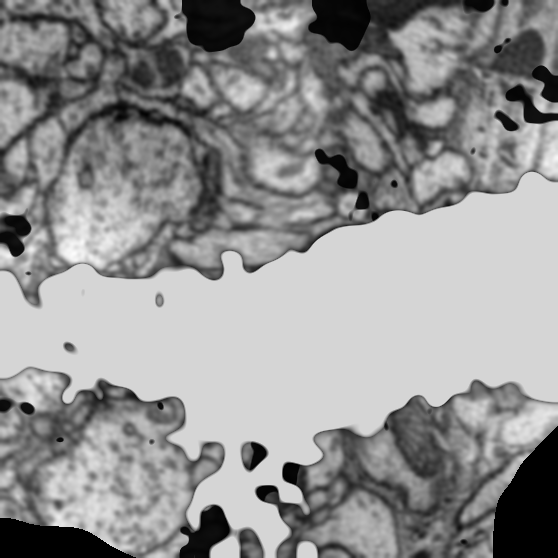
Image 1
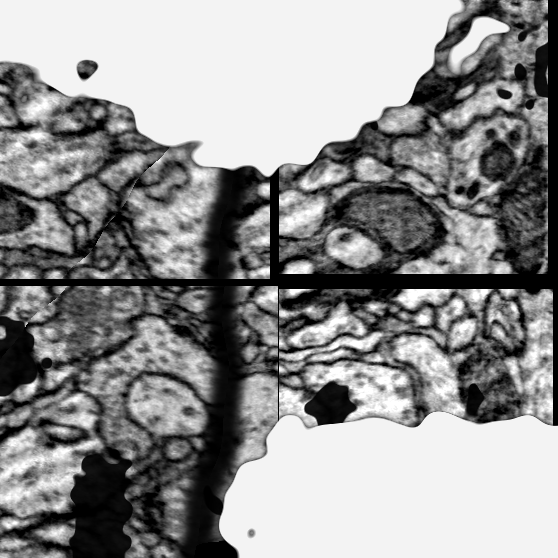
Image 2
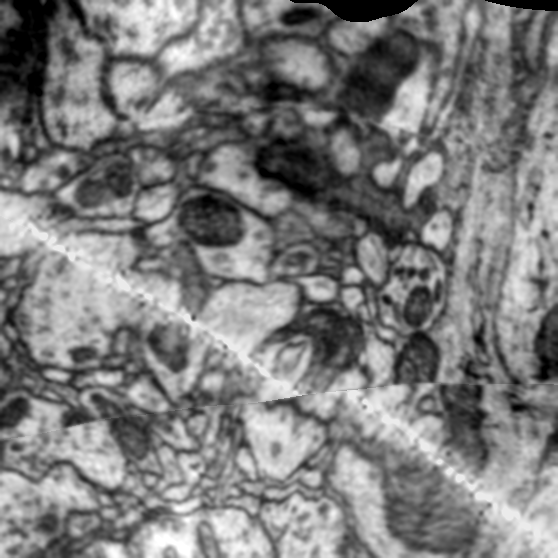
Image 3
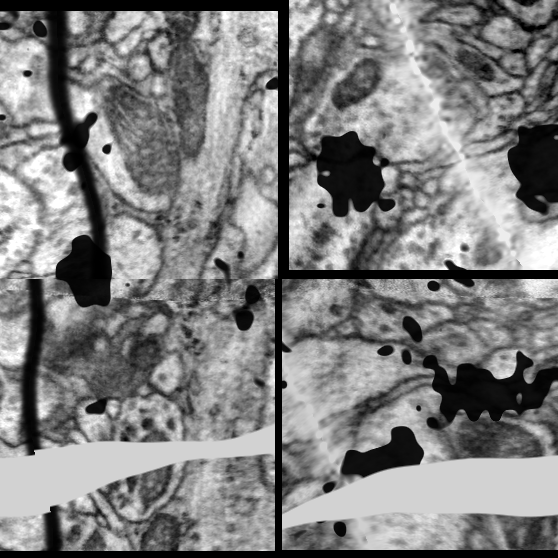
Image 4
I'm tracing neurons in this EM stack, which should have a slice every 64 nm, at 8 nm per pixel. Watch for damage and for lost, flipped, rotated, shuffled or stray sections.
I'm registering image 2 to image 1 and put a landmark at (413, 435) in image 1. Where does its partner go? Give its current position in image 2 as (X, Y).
(491, 400)

